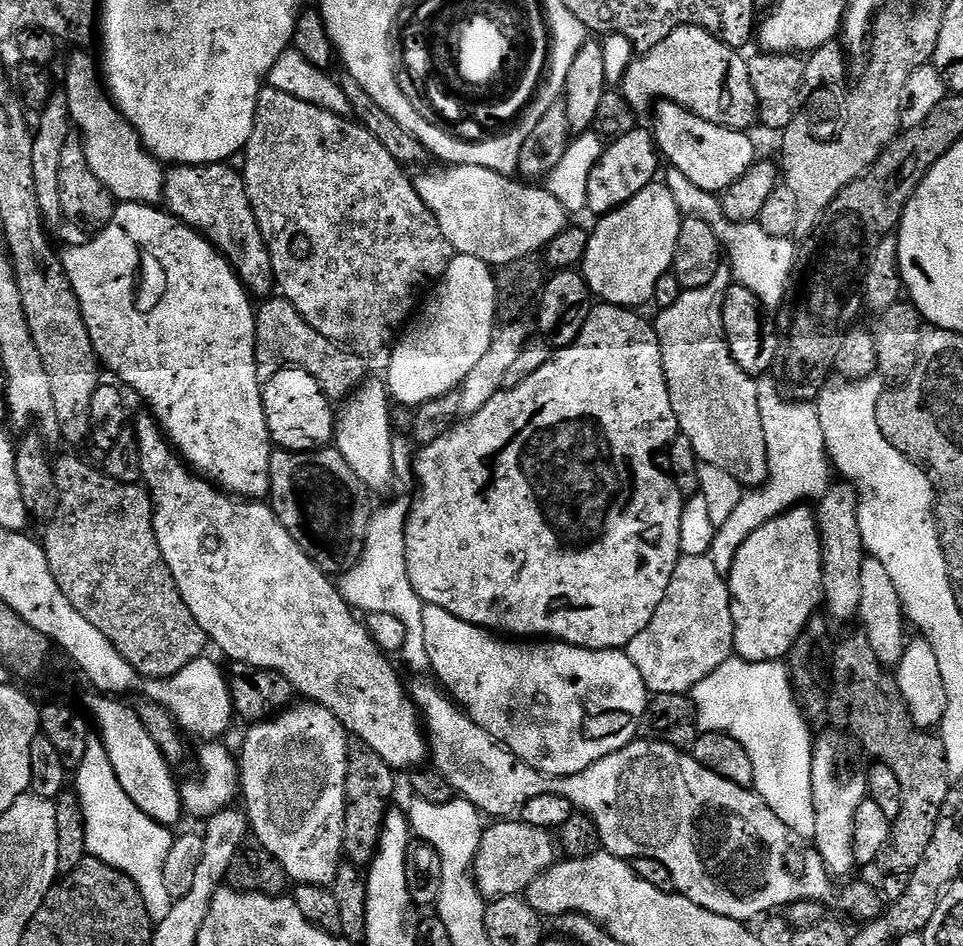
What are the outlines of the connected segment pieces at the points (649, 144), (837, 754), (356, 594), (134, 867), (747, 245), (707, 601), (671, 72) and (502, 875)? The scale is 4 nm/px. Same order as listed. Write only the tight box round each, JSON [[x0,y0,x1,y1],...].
[[586,126,662,218],[810,732,868,878],[338,504,431,672],[74,738,174,925],[666,170,798,310],[626,555,734,694],[622,26,758,130],[472,818,558,902]]

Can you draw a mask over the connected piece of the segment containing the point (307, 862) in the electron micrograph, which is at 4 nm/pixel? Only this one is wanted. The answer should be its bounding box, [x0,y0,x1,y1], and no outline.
[238,703,350,886]

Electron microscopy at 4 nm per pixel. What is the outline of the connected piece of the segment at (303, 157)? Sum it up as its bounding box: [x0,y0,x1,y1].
[242,86,454,373]

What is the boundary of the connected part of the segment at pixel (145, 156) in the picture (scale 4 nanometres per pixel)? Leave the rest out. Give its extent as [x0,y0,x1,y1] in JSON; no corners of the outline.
[62,50,165,205]

